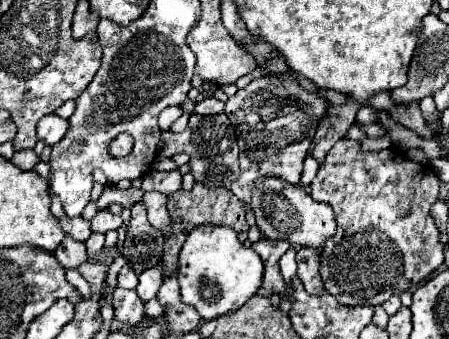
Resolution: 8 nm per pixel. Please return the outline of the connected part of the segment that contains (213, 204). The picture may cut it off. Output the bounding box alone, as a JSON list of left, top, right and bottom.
[164,184,248,278]

